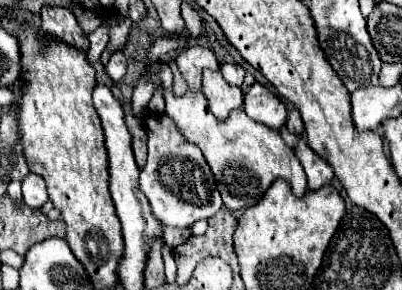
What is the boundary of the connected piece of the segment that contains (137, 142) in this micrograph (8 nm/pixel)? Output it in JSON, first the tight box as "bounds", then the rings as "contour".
{"bounds":[126,114,146,168],"contour":[[[128,114],[126,124],[128,124],[128,130],[132,134],[132,150],[136,156],[136,164],[138,164],[138,168],[142,168],[146,164],[146,132],[144,132],[142,120],[138,116]]]}

